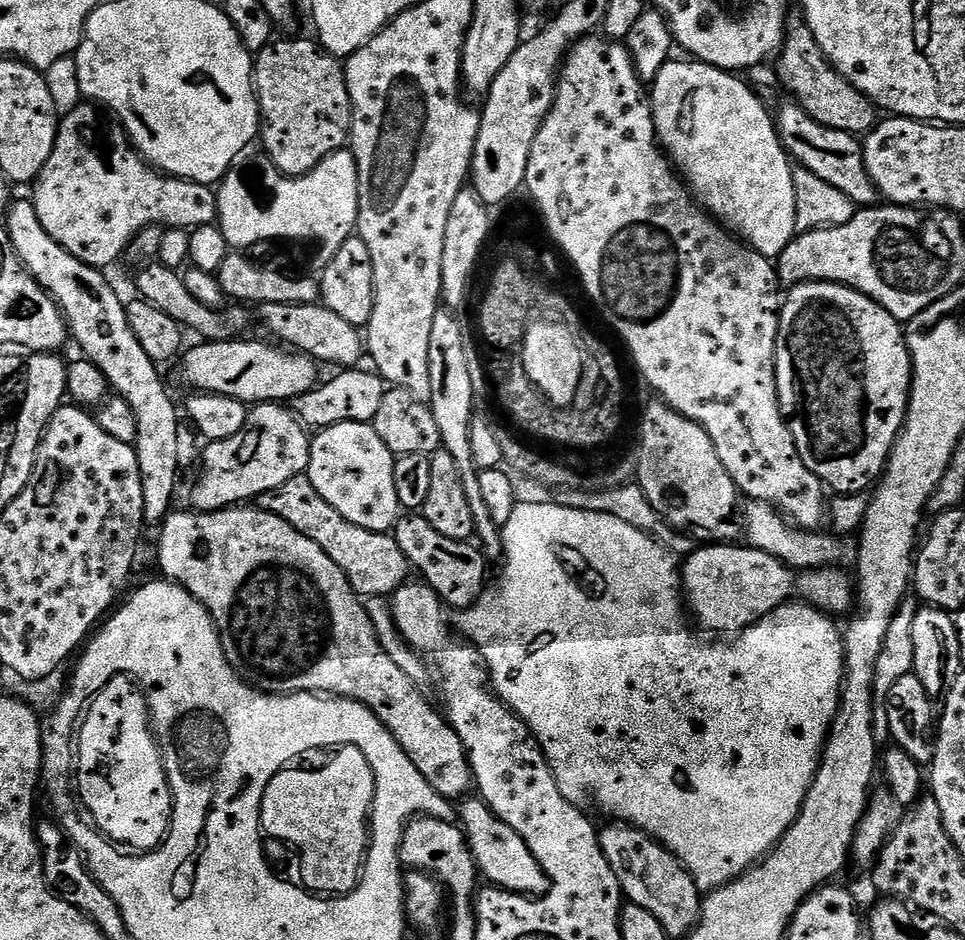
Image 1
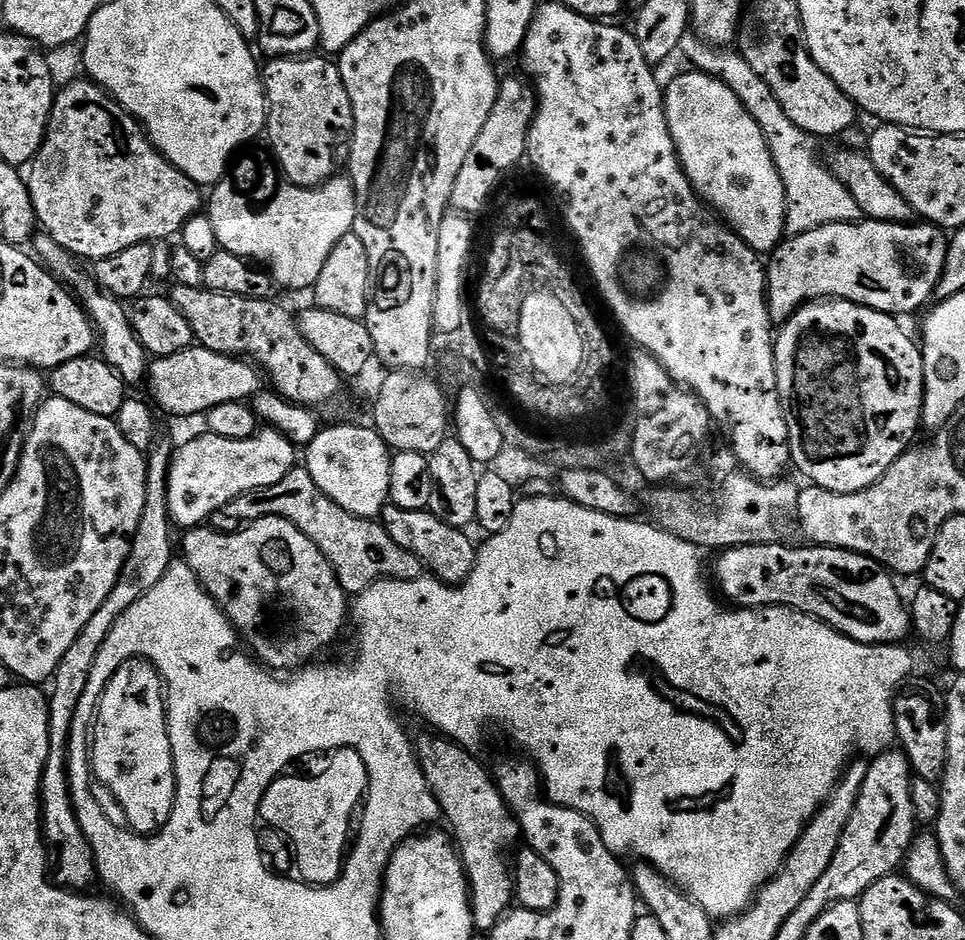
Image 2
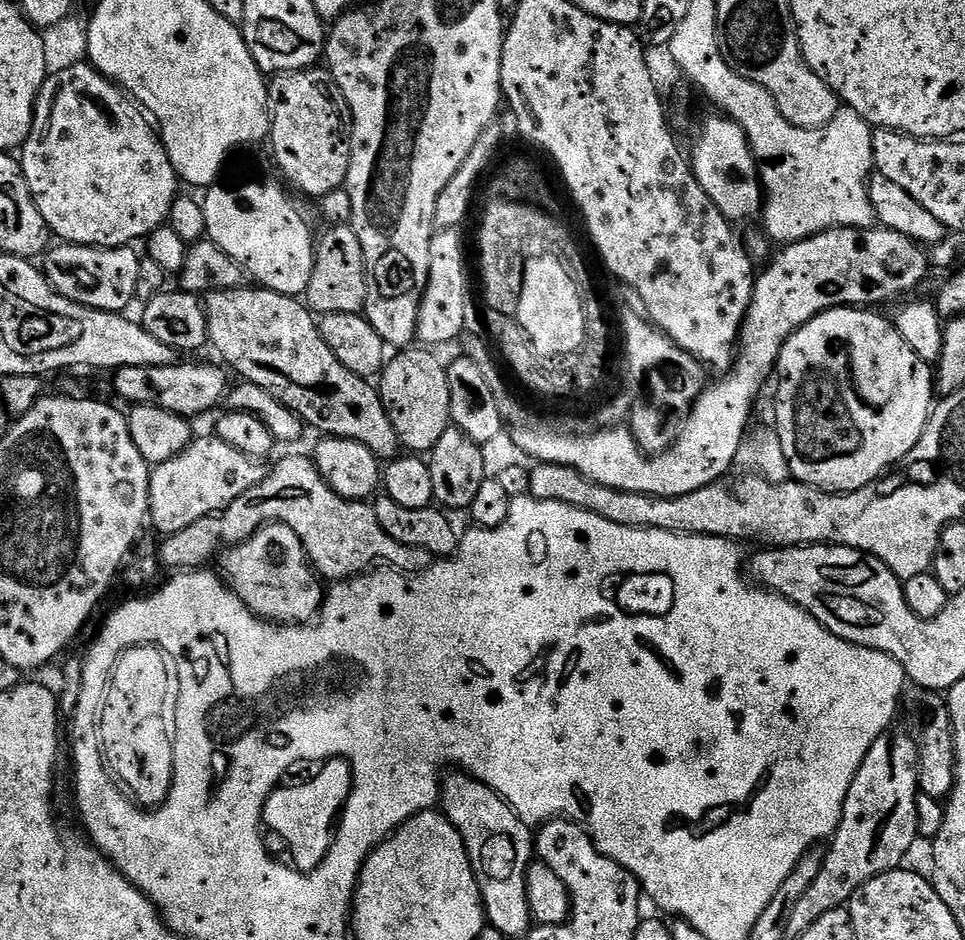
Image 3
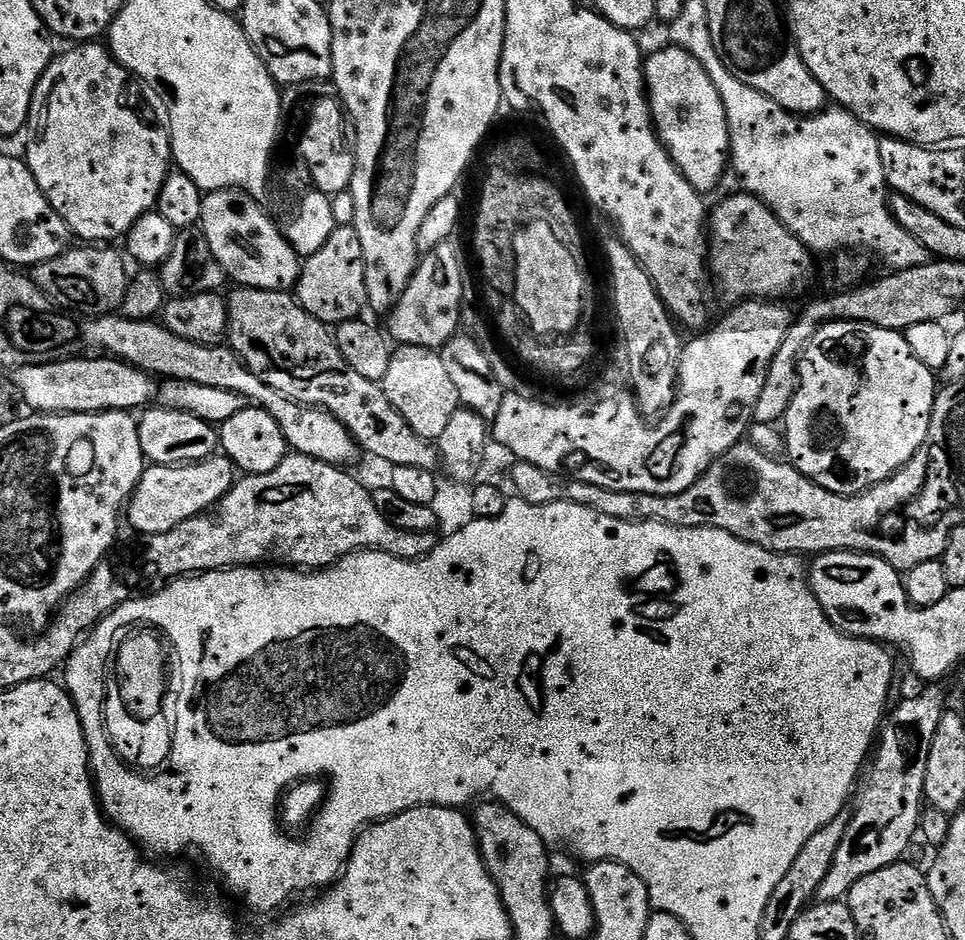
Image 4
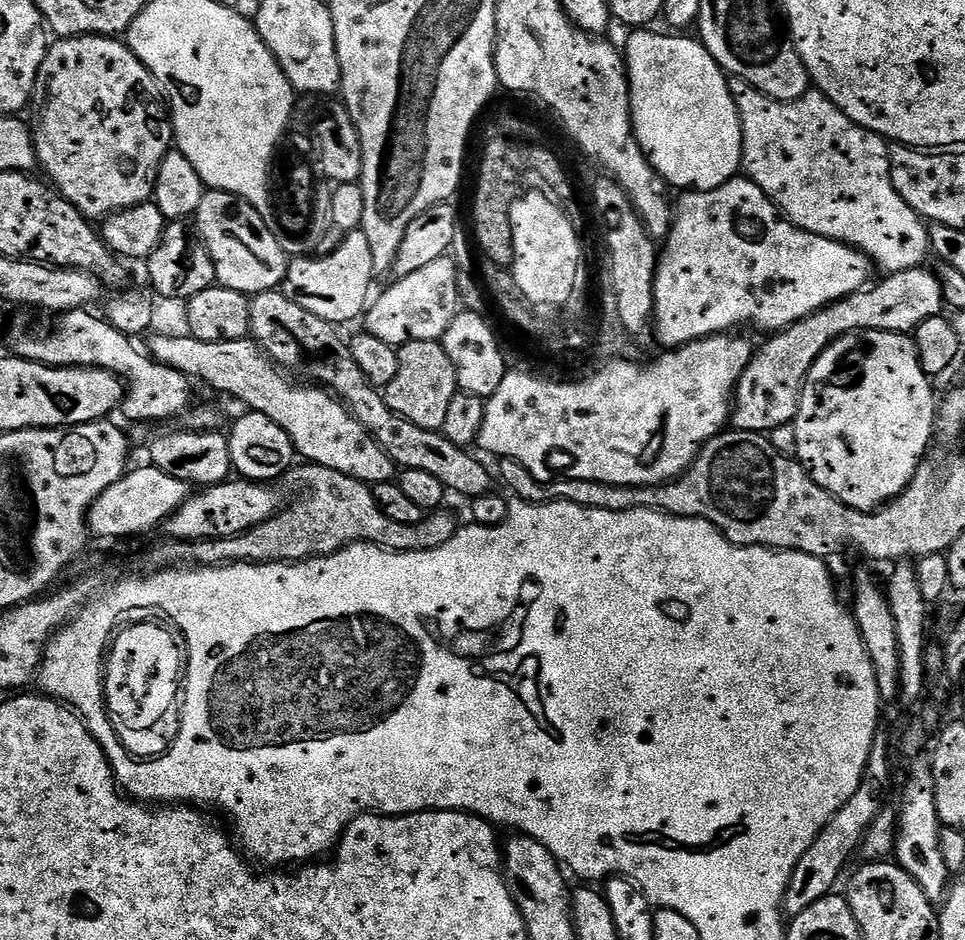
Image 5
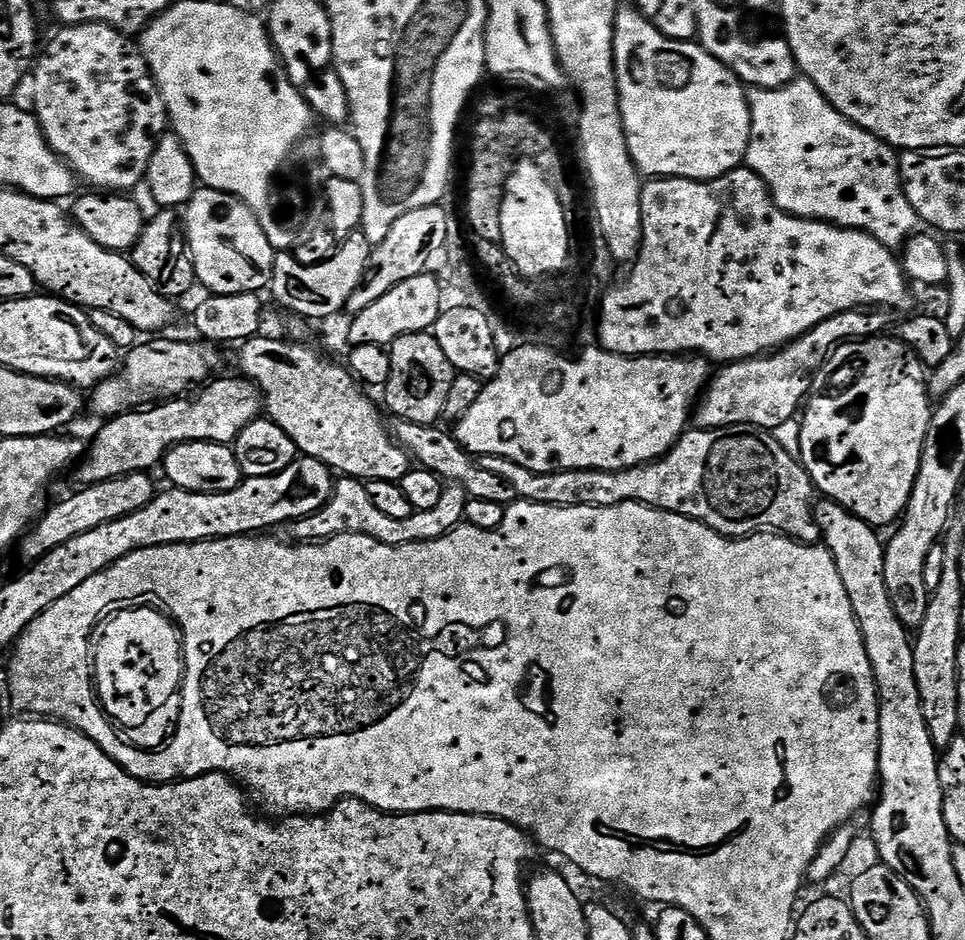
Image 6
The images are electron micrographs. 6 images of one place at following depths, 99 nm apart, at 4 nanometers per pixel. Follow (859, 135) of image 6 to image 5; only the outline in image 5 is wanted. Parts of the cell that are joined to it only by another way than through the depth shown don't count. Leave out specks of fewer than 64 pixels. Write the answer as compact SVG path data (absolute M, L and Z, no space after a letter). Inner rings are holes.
M737 76L731 77L728 85L742 122L743 175L747 179L753 180L772 199L772 203L776 205L776 209L778 209L784 219L789 220L794 227L806 230L810 234L818 234L822 238L837 240L843 244L850 245L851 248L856 248L858 251L866 253L874 261L875 267L879 271L881 268L881 273L884 274L901 272L902 270L914 270L925 263L924 259L930 256L930 245L928 242L929 225L904 201L902 194L898 194L898 190L894 190L894 182L890 178L890 162L888 161L889 141L885 140L883 136L879 136L876 132L866 130L861 124L854 123L846 113L838 110L838 106L834 106L834 102L830 102L828 96L819 90L809 90L802 98L791 100L790 102L782 102L762 94L755 86L747 84L745 80Z

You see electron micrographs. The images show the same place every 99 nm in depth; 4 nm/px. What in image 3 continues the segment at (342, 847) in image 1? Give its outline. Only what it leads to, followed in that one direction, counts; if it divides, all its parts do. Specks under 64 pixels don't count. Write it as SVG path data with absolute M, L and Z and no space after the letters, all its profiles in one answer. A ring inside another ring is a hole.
M333 757L325 761L320 772L312 779L294 786L280 786L268 796L263 810L263 825L278 834L287 844L294 861L293 867L299 872L312 872L319 866L334 839L337 821L343 808L347 805L352 792L352 765L348 761Z

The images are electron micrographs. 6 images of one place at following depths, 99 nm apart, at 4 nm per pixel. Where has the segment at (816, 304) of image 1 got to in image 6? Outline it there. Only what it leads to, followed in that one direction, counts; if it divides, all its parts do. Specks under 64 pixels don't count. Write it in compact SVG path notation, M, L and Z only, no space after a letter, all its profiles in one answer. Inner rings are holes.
M888 334L873 336L866 340L853 340L847 344L840 345L835 352L829 356L828 361L821 366L816 373L816 379L812 381L812 391L806 401L806 407L802 412L800 424L800 452L798 459L808 472L808 477L812 480L815 491L820 492L821 497L827 498L833 504L841 504L847 512L852 512L858 518L865 520L877 530L884 530L887 524L895 525L903 517L906 506L912 497L914 482L918 478L920 469L920 459L922 458L922 446L928 433L928 427L932 421L933 405L928 405L930 393L928 391L928 380L926 379L925 361L917 355L917 352L899 338L891 340Z

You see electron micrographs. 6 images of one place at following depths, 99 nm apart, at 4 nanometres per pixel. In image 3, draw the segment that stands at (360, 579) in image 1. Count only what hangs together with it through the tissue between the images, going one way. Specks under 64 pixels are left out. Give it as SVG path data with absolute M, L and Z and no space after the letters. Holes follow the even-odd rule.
M311 455L288 456L285 460L278 461L273 468L270 468L264 480L258 482L258 486L250 486L250 490L246 490L242 498L234 498L234 502L230 502L230 506L226 506L223 512L202 518L194 522L194 526L186 526L186 530L178 530L173 536L163 537L158 544L158 559L165 569L200 570L211 565L208 563L212 559L213 563L225 548L246 542L265 524L290 526L290 530L298 534L312 567L328 582L347 582L373 566L387 566L398 572L415 574L425 572L434 563L430 550L422 550L422 546L406 546L402 542L394 542L394 538L390 538L390 534L382 530L382 522L378 522L378 514L374 514L371 503L363 500L347 500L339 496L324 481Z

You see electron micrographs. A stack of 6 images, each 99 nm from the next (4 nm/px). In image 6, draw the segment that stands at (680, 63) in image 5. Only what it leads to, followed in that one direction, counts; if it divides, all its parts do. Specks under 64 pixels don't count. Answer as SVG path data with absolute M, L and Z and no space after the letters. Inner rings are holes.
M620 6L616 9L612 57L616 63L616 85L620 95L620 117L624 123L624 135L628 138L628 152L632 156L632 161L636 163L637 169L645 177L663 178L673 176L674 178L686 178L687 180L713 180L719 176L724 176L727 172L734 171L735 168L739 168L745 163L748 154L748 143L750 142L750 130L752 129L746 85L721 60L708 55L699 43L672 40L666 34L660 33L655 23L649 17L643 16L635 6L629 6L629 8Z

